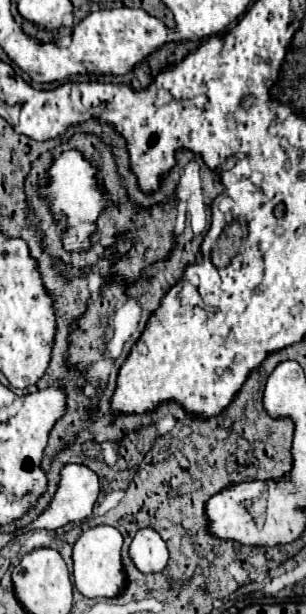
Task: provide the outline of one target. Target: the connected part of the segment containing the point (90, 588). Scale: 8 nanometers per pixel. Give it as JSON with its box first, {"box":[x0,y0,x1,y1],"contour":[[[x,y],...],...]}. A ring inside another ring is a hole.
{"box":[73,525,125,597],"contour":[[[105,525],[93,527],[85,531],[73,551],[73,585],[85,595],[85,597],[115,597],[121,593],[125,585],[125,573],[121,565],[121,555],[113,555],[113,549],[107,551],[109,545],[105,545]]]}

